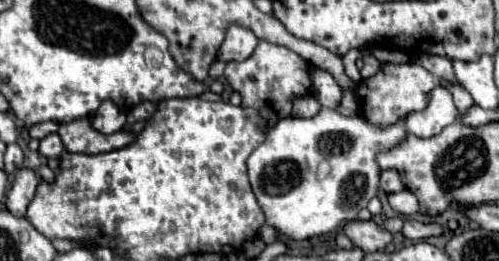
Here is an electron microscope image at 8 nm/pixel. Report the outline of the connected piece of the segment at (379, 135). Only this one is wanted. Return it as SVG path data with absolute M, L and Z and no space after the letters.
M311 66L309 76L311 76L311 84L313 84L313 94L317 96L321 110L313 118L281 118L281 120L277 120L277 124L269 130L265 142L259 144L247 160L251 188L267 218L267 224L273 224L291 240L307 240L307 238L321 236L321 234L333 234L333 232L341 230L341 222L355 220L357 212L361 208L365 208L373 196L377 196L381 192L381 188L379 188L381 168L379 168L375 156L399 146L407 134L413 134L419 138L431 138L431 136L439 134L445 126L453 124L459 114L453 104L451 94L443 86L439 86L429 96L429 106L425 110L411 112L405 118L399 118L395 124L391 124L387 128L379 128L379 126L369 124L361 116L343 116L337 110L341 104L341 98L343 98L343 90L327 70Z

